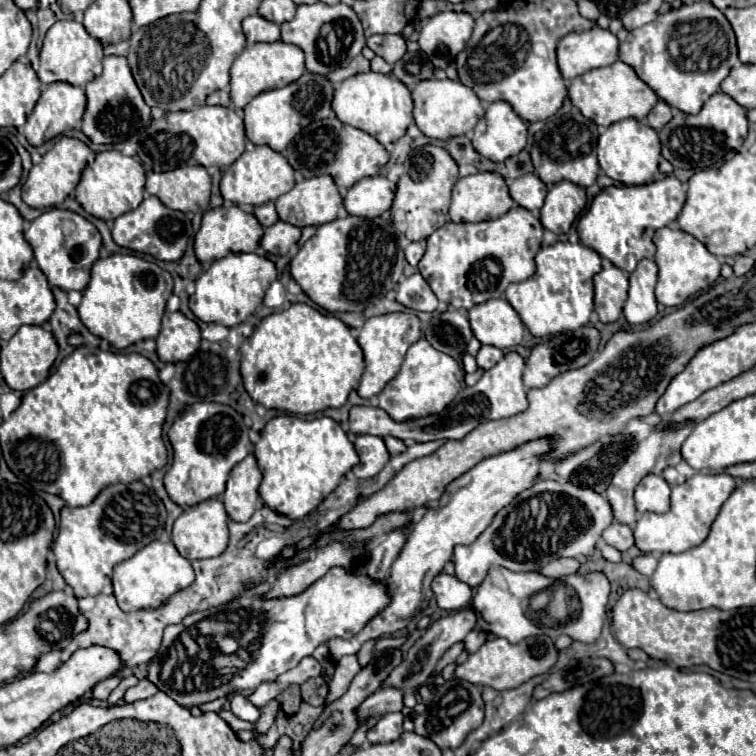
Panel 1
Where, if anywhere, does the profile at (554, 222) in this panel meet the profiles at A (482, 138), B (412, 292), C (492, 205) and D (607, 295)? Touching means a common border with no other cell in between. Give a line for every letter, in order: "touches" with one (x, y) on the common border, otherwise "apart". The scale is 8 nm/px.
A: apart
B: apart
C: apart
D: apart

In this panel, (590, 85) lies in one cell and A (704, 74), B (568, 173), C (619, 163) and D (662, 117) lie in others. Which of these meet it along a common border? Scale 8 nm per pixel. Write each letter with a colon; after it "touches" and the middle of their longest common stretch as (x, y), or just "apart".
A: touches (639, 77)
B: touches (587, 117)
C: touches (624, 119)
D: touches (650, 109)

